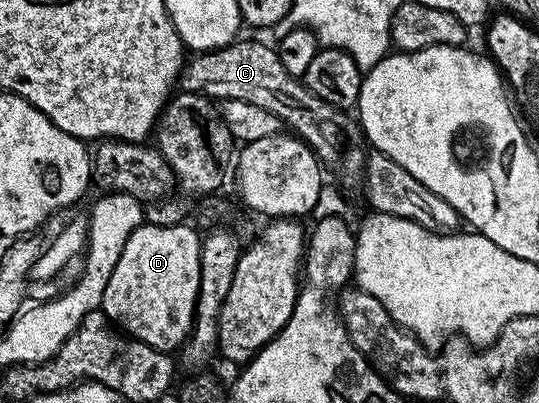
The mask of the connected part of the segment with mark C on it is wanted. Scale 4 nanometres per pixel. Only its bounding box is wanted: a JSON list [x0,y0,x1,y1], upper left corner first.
[180,38,368,189]

